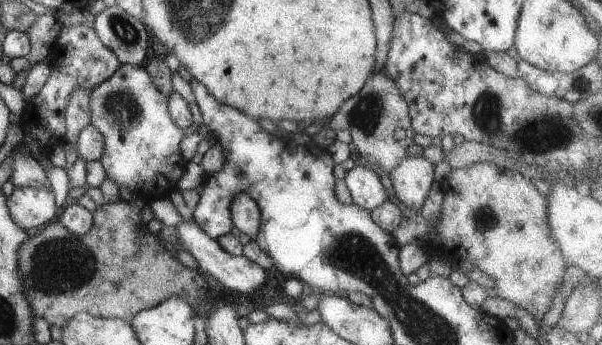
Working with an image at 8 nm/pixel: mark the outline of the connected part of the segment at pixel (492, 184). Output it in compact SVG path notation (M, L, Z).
M480 162L462 169L454 169L445 182L448 192L444 194L438 223L429 227L419 210L400 206L402 222L391 236L399 247L418 245L425 249L429 261L440 257L447 260L451 270L460 270L460 262L468 260L472 265L494 280L498 297L522 308L540 322L550 310L556 293L564 288L564 275L569 267L561 256L556 242L551 238L548 223L547 198L535 188L530 175L522 175L515 169L503 169L493 163Z

